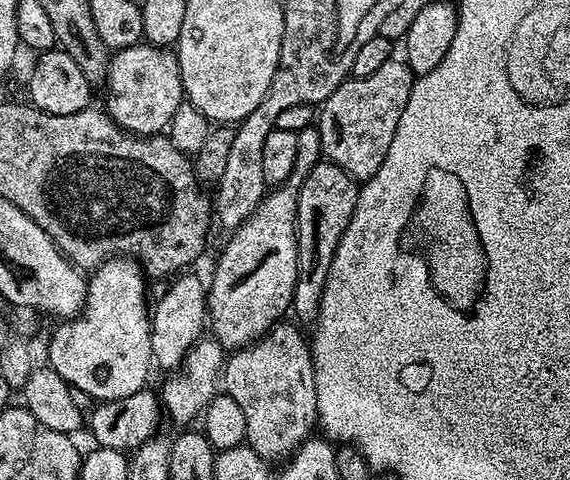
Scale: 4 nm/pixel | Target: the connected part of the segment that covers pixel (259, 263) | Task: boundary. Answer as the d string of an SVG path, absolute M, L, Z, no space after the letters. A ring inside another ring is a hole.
M317 127L300 130L296 138L296 166L284 183L271 187L256 210L240 227L229 233L230 241L222 248L214 273L208 276L206 307L208 328L213 339L219 340L226 350L247 348L262 339L269 328L291 311L296 286L296 214L298 188L308 178L312 166L323 159L322 143Z

